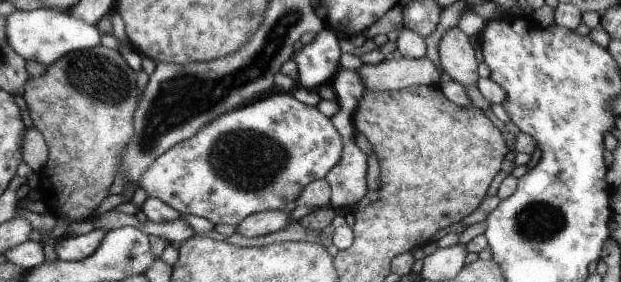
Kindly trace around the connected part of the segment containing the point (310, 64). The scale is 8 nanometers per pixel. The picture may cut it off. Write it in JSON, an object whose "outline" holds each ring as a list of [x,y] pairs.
{"outline":[[[324,28],[310,43],[303,45],[292,59],[298,67],[299,87],[318,91],[322,85],[330,86],[334,75],[338,73],[335,71],[340,59],[338,37],[334,41],[334,33]]]}

